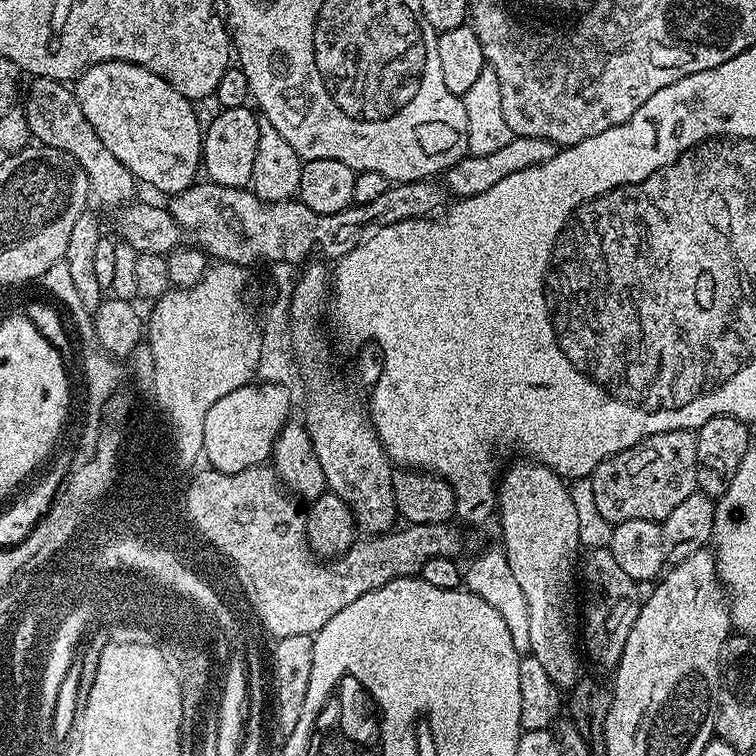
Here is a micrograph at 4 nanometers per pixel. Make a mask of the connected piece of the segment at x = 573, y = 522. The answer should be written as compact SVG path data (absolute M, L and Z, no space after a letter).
M520 462L524 464L516 464L508 473L501 475L498 480L498 520L500 516L500 536L504 539L502 543L502 551L504 559L510 566L510 574L514 574L514 578L518 582L518 586L522 586L522 598L524 599L524 615L526 617L526 648L531 656L538 658L538 663L546 670L547 677L550 682L554 682L554 686L561 690L571 690L575 687L577 680L582 676L580 671L580 656L578 651L578 553L581 551L582 545L578 538L578 514L574 511L574 500L569 485L564 477L558 475L547 468L544 464L535 462Z

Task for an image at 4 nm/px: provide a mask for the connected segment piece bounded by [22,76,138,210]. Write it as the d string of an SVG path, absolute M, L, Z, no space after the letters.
M37 76L31 83L22 107L28 129L32 131L32 140L37 145L62 150L73 156L88 175L91 195L95 199L97 196L106 207L116 210L129 203L135 197L132 195L138 189L138 181L130 169L122 166L122 162L118 162L118 158L114 158L114 154L102 146L102 138L94 134L94 126L86 122L86 114L82 114L82 108L78 106L75 91L65 81L45 76Z

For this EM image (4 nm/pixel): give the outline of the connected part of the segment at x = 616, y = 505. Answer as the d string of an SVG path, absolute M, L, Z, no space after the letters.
M687 428L647 436L632 448L608 456L593 470L594 506L611 524L634 518L662 522L696 486L696 434Z

